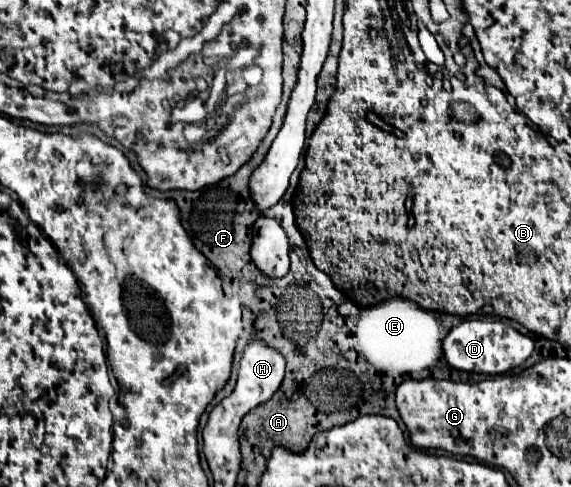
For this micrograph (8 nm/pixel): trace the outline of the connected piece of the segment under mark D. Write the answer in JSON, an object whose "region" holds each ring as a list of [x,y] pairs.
{"region":[[[477,319],[461,321],[443,339],[445,359],[451,367],[485,375],[501,375],[513,367],[519,367],[533,353],[533,349],[535,349],[533,339],[521,335],[517,329],[513,329],[503,321],[477,321]]]}

